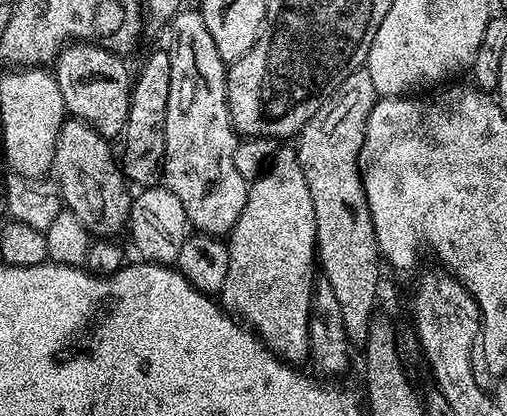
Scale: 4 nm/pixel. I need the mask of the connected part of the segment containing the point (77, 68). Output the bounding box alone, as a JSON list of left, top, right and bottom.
[53,43,133,139]

